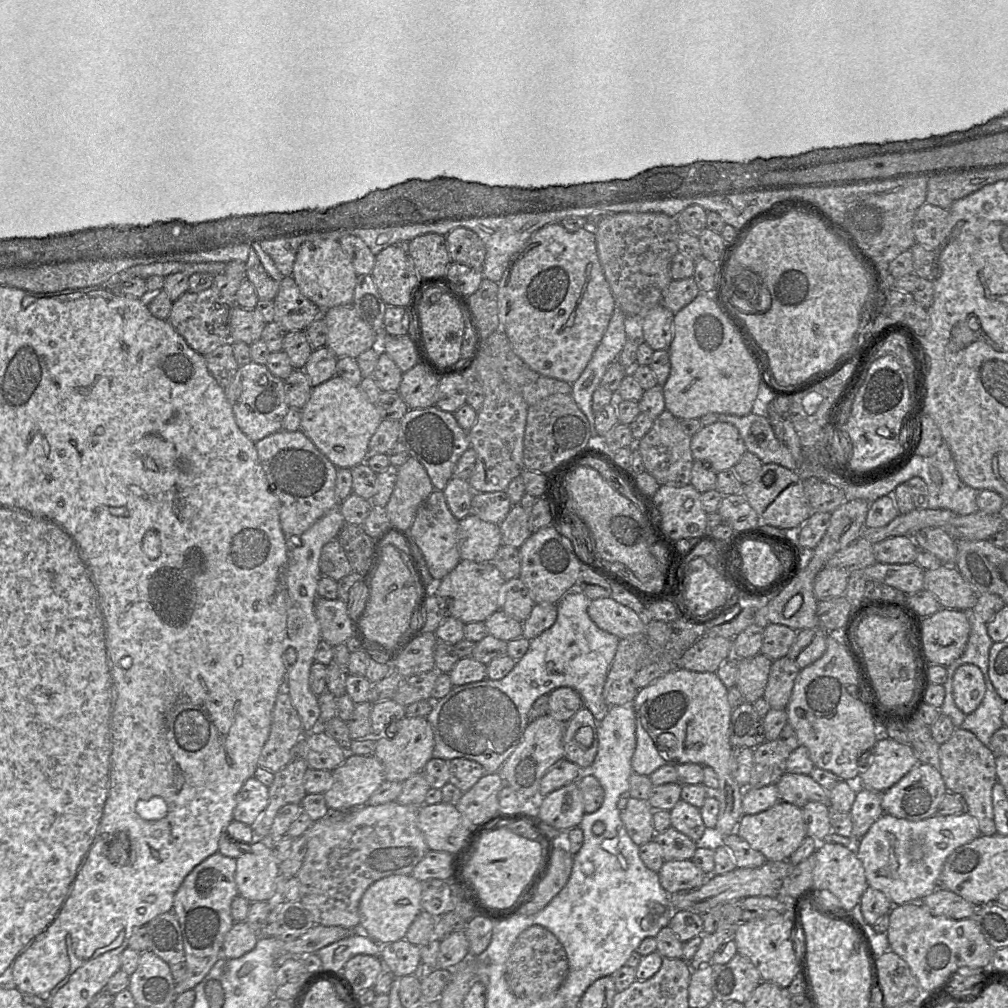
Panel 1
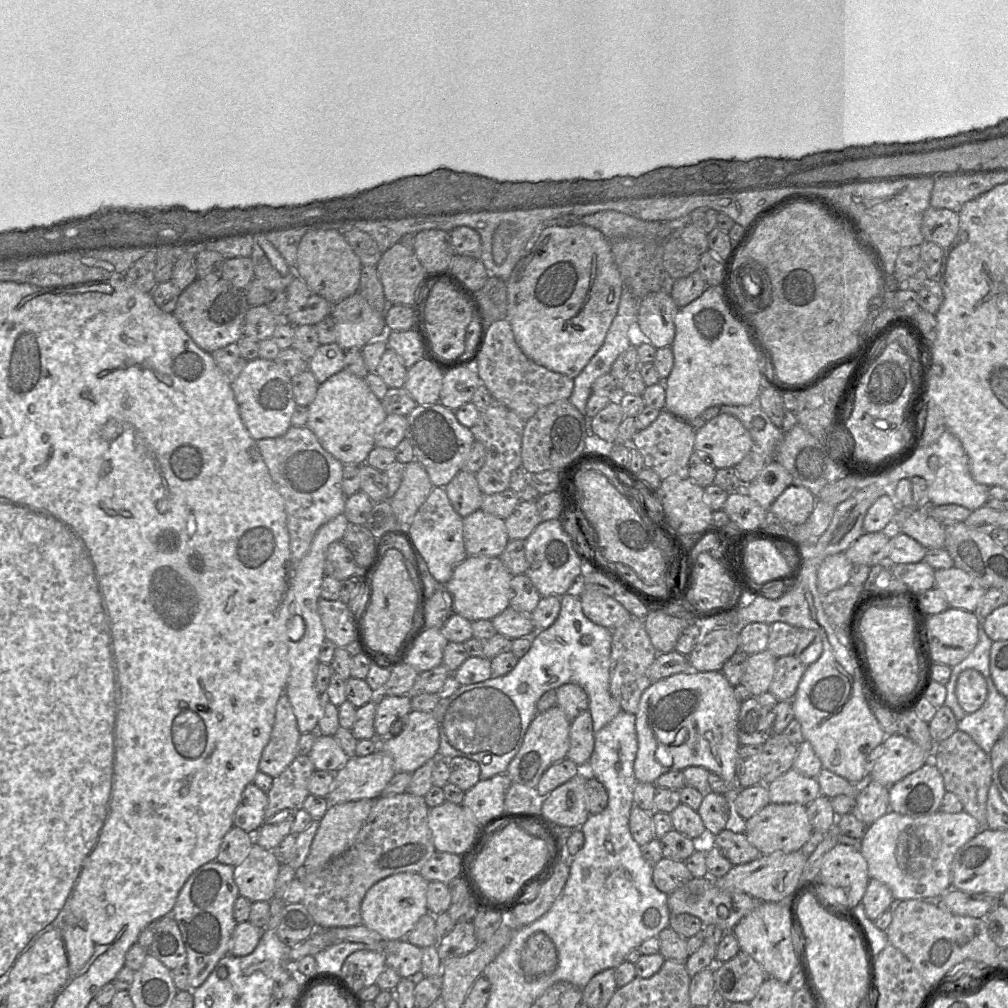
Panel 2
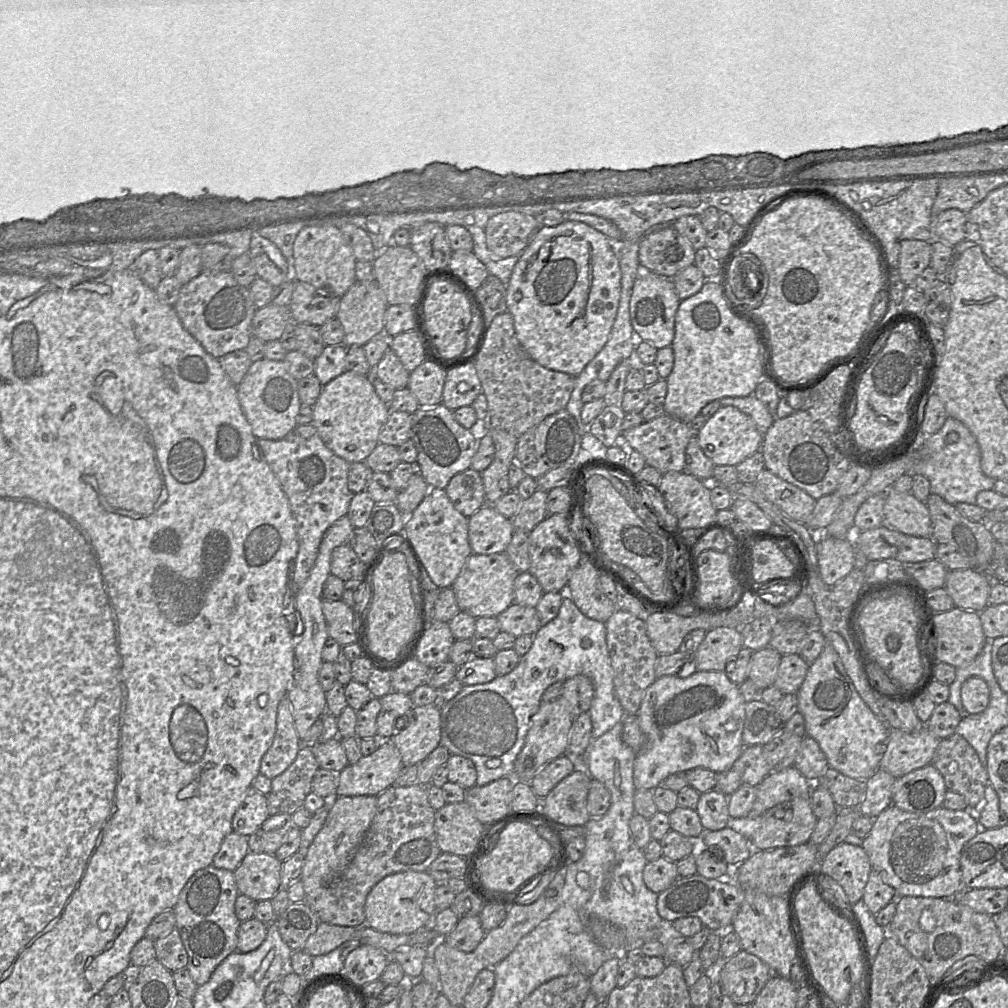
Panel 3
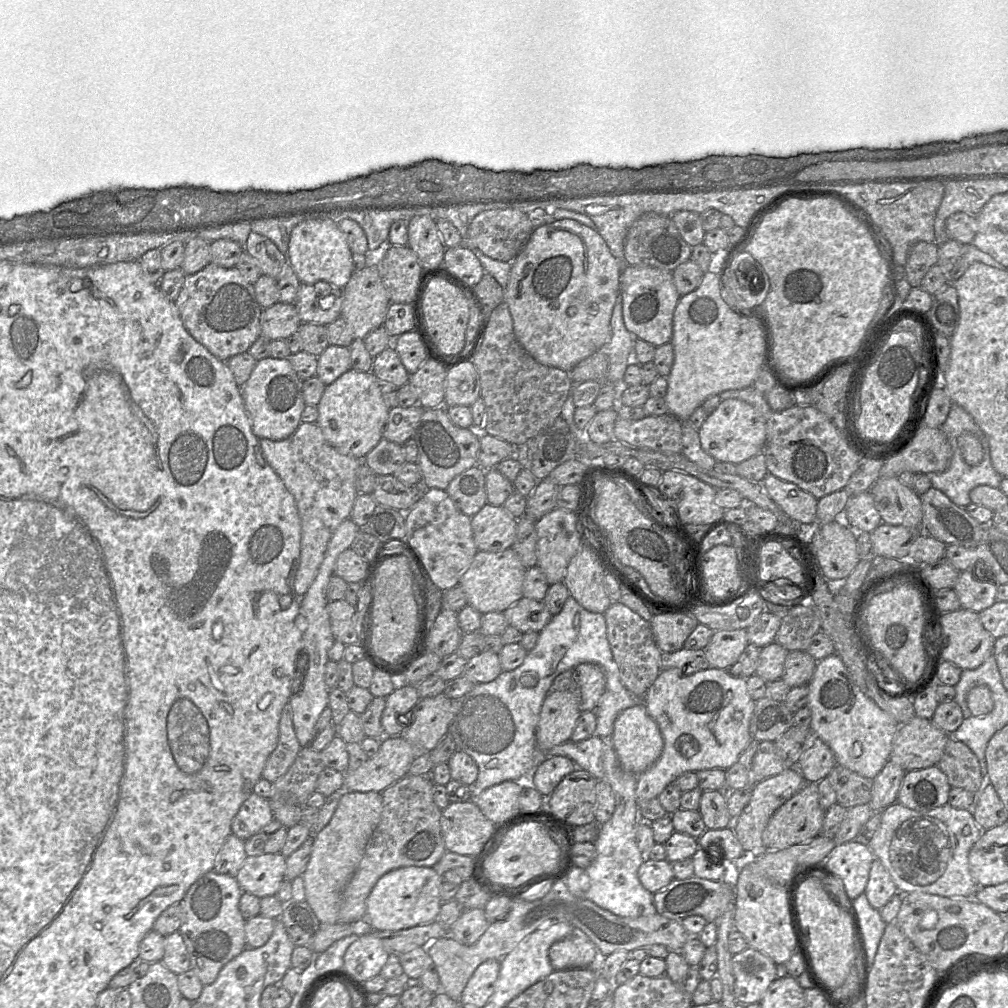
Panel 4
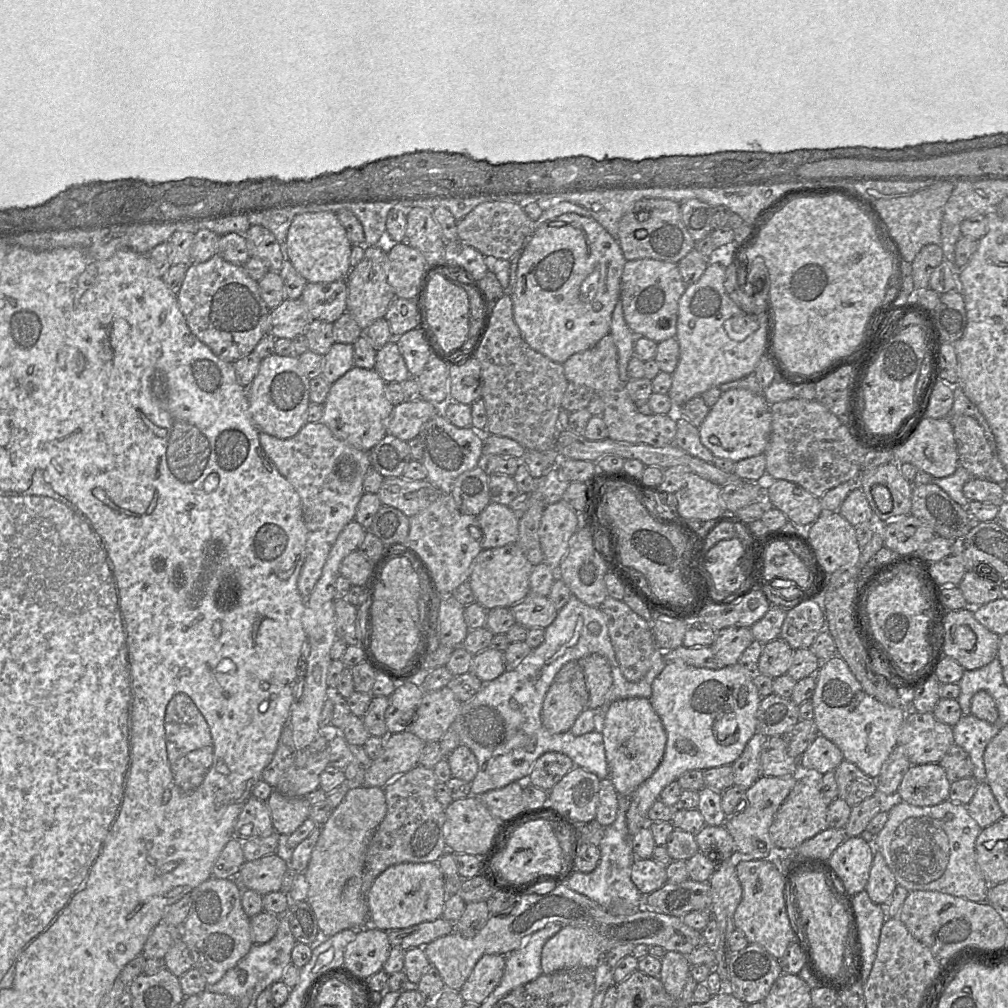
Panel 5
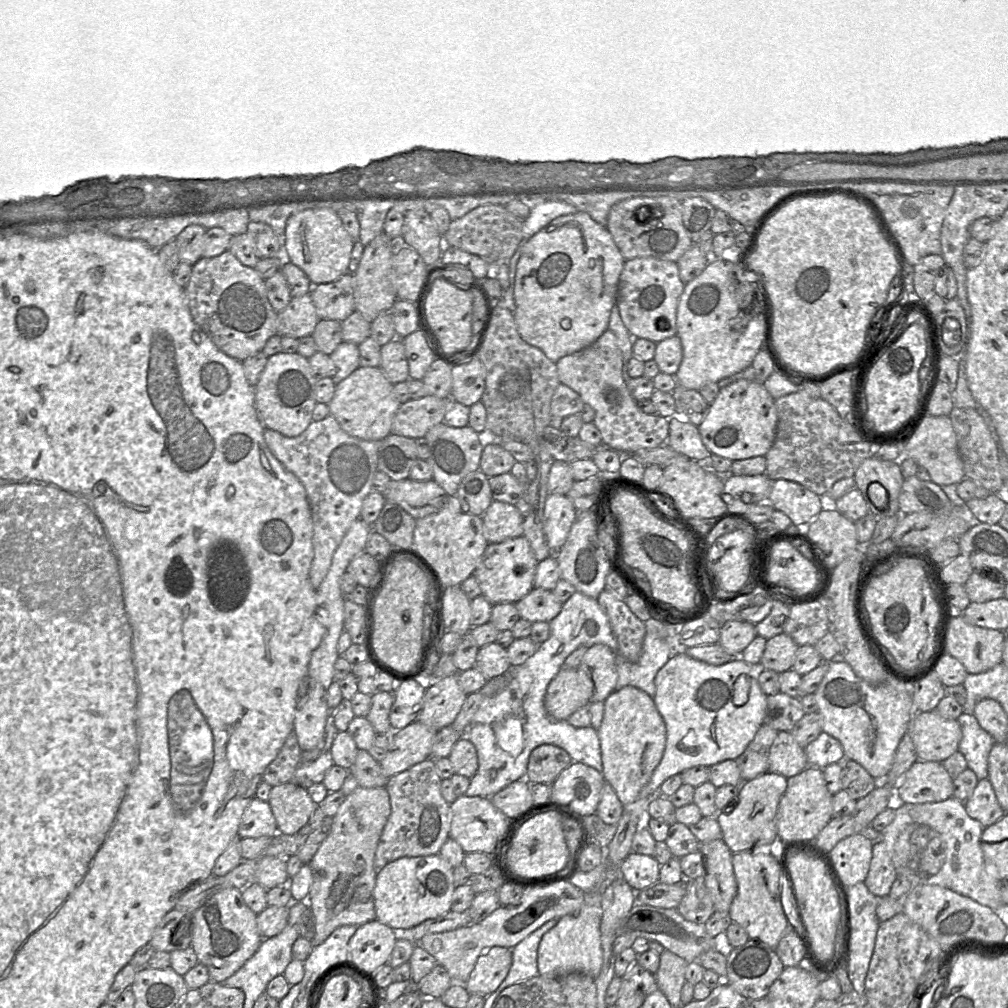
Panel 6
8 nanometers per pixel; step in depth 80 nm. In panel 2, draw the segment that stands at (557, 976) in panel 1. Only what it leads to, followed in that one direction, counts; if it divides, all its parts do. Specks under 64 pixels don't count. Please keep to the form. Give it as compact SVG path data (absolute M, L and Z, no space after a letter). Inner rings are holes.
M543 932L531 935L521 951L521 968L528 981L550 975L558 965L555 944Z

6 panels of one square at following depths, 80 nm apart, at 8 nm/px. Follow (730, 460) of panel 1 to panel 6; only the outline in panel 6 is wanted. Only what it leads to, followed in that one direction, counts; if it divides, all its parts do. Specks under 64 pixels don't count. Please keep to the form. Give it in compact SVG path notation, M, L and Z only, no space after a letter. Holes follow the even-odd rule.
M740 379L720 389L698 430L712 454L734 461L765 456L774 442L776 427L775 399L763 383Z

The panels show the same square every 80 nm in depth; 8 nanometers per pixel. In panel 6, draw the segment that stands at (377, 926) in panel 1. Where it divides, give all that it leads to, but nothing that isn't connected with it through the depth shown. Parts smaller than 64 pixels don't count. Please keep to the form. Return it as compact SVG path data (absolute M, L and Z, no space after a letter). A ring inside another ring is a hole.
M439 854L402 857L386 864L377 873L373 890L376 919L393 930L404 930L417 926L425 920L439 917L448 911L451 911L452 895L456 889L453 873L454 868Z

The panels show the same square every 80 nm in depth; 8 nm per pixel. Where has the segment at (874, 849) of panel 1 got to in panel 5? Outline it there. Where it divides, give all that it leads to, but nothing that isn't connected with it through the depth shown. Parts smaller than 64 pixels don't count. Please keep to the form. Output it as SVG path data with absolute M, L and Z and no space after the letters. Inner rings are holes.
M893 799L885 803L882 811L888 812L888 820L874 840L874 848L883 855L894 874L896 882L908 891L938 891L973 902L986 902L990 884L985 879L976 860L976 839L982 828L969 815L967 805L949 799L927 807L910 805Z

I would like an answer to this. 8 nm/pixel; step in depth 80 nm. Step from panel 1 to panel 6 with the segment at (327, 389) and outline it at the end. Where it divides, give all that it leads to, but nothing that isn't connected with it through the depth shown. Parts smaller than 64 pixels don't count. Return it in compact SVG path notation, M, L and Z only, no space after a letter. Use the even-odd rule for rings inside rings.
M358 367L347 378L336 384L334 396L328 403L329 412L349 435L362 440L382 441L392 433L392 422L401 405L395 397L393 385L380 367Z

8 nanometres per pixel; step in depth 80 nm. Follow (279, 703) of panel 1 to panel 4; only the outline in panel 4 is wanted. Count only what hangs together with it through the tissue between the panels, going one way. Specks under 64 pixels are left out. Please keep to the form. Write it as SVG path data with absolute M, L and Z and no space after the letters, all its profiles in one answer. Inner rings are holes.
M286 707L280 718L278 744L267 759L262 778L273 784L287 772L301 748L295 734L291 711Z

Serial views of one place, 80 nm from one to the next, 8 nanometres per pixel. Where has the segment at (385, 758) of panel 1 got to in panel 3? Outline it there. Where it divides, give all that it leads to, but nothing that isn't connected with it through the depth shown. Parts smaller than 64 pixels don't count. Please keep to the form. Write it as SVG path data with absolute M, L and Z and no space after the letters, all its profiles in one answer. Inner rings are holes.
M431 704L426 706L414 706L413 709L402 718L404 723L400 723L400 727L407 724L407 728L399 734L391 737L390 740L398 749L404 767L421 763L433 750L435 750L441 742L441 718L440 706Z

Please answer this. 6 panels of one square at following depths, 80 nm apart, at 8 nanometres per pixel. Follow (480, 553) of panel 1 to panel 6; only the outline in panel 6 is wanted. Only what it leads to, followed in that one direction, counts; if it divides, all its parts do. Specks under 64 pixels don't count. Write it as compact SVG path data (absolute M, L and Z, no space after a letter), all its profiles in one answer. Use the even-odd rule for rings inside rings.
M493 500L481 518L488 543L500 543L523 535L524 517L515 505Z

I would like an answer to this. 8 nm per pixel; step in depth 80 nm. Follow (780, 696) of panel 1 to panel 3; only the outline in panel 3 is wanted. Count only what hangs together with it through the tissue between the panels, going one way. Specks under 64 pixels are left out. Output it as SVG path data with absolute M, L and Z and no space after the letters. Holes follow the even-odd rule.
M798 654L783 655L773 685L784 695L797 693L804 681L809 664Z

